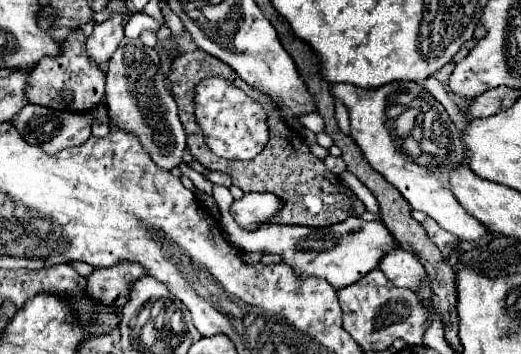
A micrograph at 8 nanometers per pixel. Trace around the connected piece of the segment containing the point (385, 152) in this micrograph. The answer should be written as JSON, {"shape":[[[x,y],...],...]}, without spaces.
{"shape":[[[391,82],[377,90],[365,90],[355,88],[351,84],[335,84],[331,88],[331,94],[339,98],[341,102],[347,102],[349,114],[351,114],[351,138],[357,142],[357,146],[363,150],[365,160],[389,182],[393,184],[401,196],[409,202],[413,210],[425,212],[431,216],[441,228],[449,230],[463,242],[479,240],[487,234],[487,228],[481,226],[473,216],[469,216],[463,206],[457,202],[453,192],[449,190],[449,172],[459,166],[459,162],[465,158],[465,146],[461,142],[461,132],[451,124],[445,108],[417,82]]]}

